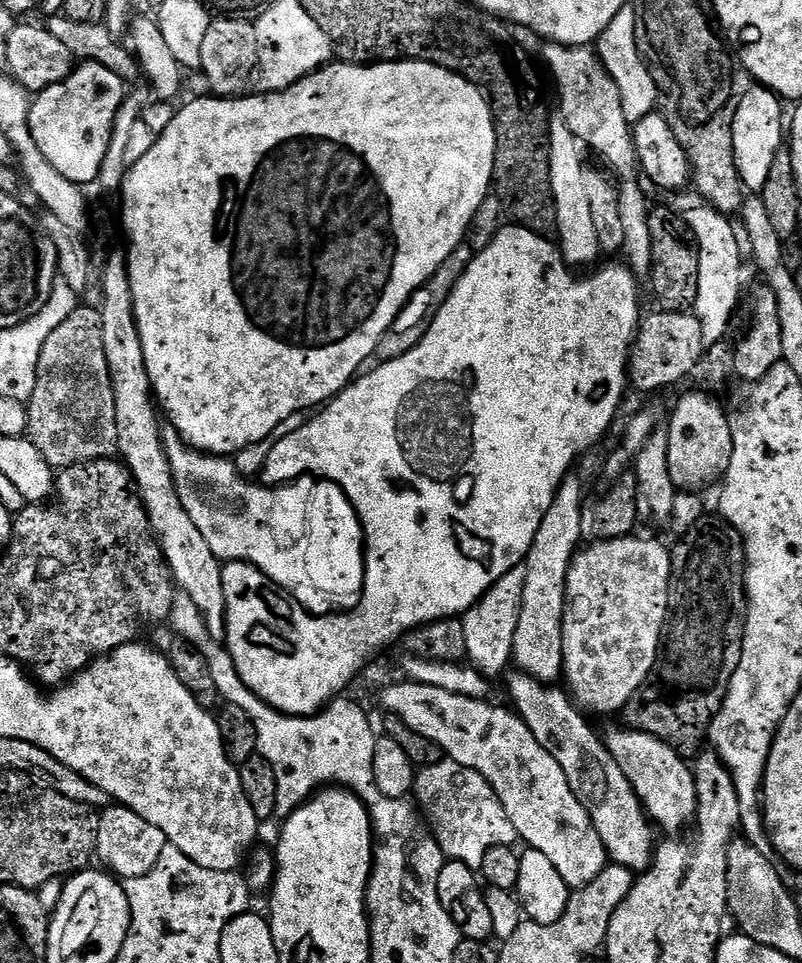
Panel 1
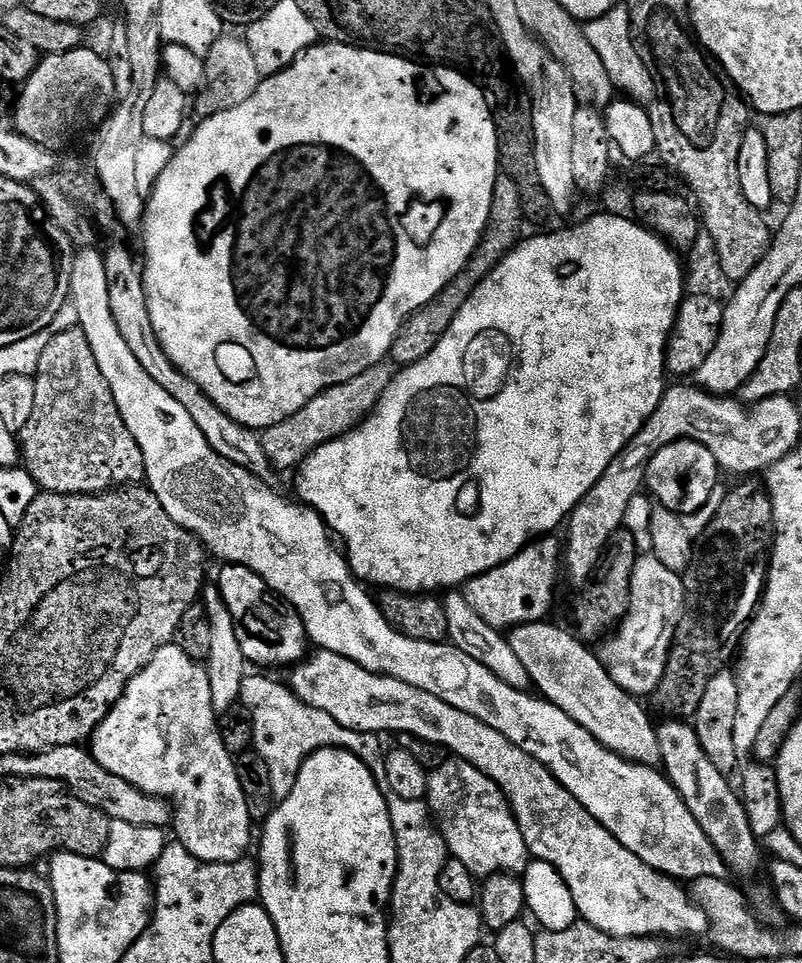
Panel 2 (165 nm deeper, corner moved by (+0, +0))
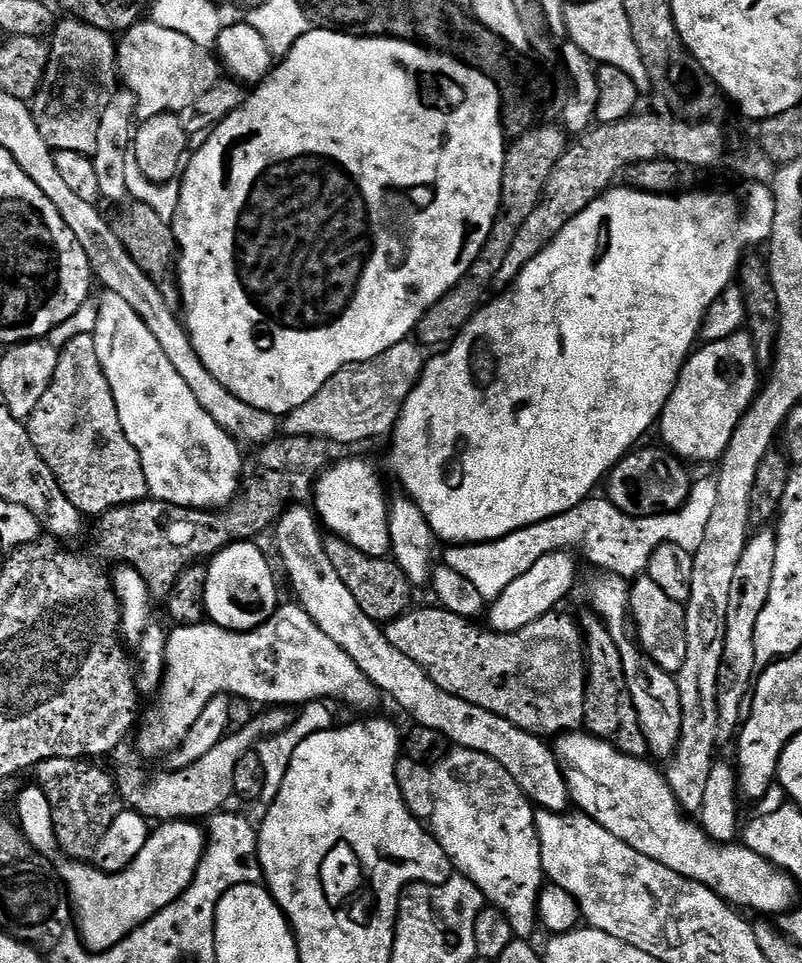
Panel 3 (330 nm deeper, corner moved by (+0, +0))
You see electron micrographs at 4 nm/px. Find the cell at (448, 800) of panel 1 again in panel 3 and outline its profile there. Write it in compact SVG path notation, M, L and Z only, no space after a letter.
M456 748L449 751L447 758L432 768L432 777L434 814L430 828L442 850L451 858L453 869L463 879L474 882L485 901L507 916L517 937L531 937L532 927L538 924L540 893L546 884L532 801L497 760L478 754L478 750Z

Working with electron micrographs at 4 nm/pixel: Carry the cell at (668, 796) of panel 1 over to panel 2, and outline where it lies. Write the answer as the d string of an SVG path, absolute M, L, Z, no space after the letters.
M537 622L518 624L507 633L514 654L518 654L526 674L530 674L532 688L543 699L558 706L570 718L617 752L625 760L638 764L659 765L657 725L652 724L648 712L637 697L631 696L604 668L599 655L591 652L589 645L581 640L575 631L567 632L556 624Z

